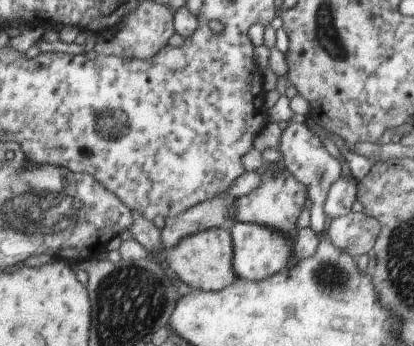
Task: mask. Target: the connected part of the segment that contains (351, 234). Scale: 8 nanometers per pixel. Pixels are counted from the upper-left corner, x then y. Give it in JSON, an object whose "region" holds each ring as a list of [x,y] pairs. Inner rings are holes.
{"region":[[[349,212],[343,217],[327,221],[325,235],[337,249],[353,257],[367,253],[375,247],[380,233],[380,222],[362,212]]]}

